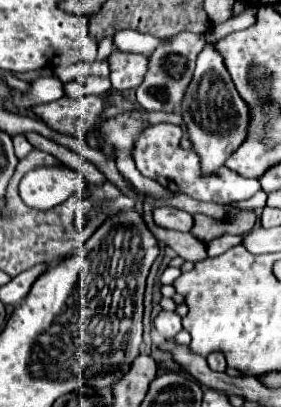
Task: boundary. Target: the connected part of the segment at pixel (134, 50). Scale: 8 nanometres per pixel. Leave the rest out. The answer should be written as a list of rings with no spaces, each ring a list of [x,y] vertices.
[[[125,30],[113,38],[113,48],[125,54],[149,54],[161,42],[162,39],[149,34],[137,34],[133,30]]]

